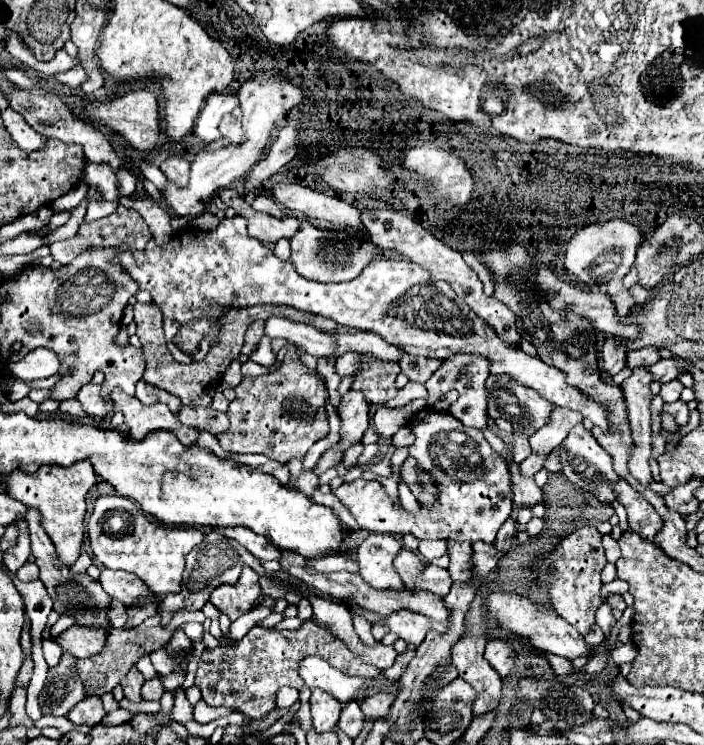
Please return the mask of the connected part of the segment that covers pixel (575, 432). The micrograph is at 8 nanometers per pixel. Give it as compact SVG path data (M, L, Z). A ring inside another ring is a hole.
M582 425L574 427L566 437L566 451L570 457L584 457L590 465L598 467L606 481L616 481L618 475L612 471L612 457L596 443L592 433L588 433ZM606 455L606 461L604 461Z

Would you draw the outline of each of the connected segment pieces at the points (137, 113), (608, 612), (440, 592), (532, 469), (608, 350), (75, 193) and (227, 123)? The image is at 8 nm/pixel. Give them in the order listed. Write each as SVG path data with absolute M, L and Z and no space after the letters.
M134 91L134 93L128 93L124 97L116 97L112 101L106 101L106 103L90 105L86 109L86 117L90 117L92 121L100 121L100 123L108 125L110 129L118 131L138 151L150 151L150 149L154 149L154 145L158 141L158 135L160 135L158 101L156 101L156 95L150 93L150 91Z
M603 603L596 612L596 623L603 630L606 641L610 635L610 628L615 624L616 620L612 614L612 608L607 604Z
M426 565L422 575L416 579L414 583L414 593L418 591L430 591L438 597L446 597L448 591L450 591L450 585L452 585L452 579L450 579L450 573L448 569L440 569L436 565Z
M532 453L532 455L530 455L530 457L520 465L520 473L522 473L522 475L526 475L526 477L532 477L534 473L538 473L538 471L542 469L544 459L546 459L546 457Z
M608 339L602 347L602 371L608 375L616 375L624 369L626 363L626 349L618 343L618 339Z
M82 183L82 185L78 185L76 189L72 189L70 193L58 197L58 201L52 203L52 209L54 209L54 211L70 211L70 209L78 207L84 197L86 197L86 185Z
M234 109L232 113L224 115L224 119L220 123L220 133L222 133L222 137L226 137L234 145L244 143L244 135L242 135L242 113L240 113L240 109Z

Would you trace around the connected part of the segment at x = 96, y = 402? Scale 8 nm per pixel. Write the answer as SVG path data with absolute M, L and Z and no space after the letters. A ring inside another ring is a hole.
M88 383L79 391L77 399L80 401L86 414L104 418L107 414L107 410L100 392L100 385Z

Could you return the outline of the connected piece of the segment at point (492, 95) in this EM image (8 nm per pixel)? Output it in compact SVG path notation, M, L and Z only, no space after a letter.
M490 89L490 91L486 93L486 97L484 97L484 111L486 111L486 113L490 113L490 115L502 113L504 103L502 103L502 99L500 99L498 95L500 95L498 89Z

